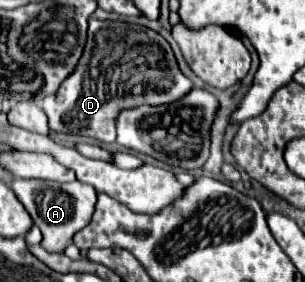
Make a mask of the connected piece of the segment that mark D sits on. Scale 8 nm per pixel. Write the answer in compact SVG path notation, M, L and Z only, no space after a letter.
M91 18L87 44L85 44L83 56L79 58L79 64L75 66L75 72L71 72L71 76L63 80L57 94L47 96L43 100L43 110L49 118L49 128L53 132L89 136L109 144L109 142L115 142L115 120L119 112L127 108L137 108L143 104L149 104L149 106L172 104L181 96L185 96L191 88L193 88L193 82L179 70L179 64L175 60L175 54L169 42L161 34L139 24L101 22Z

